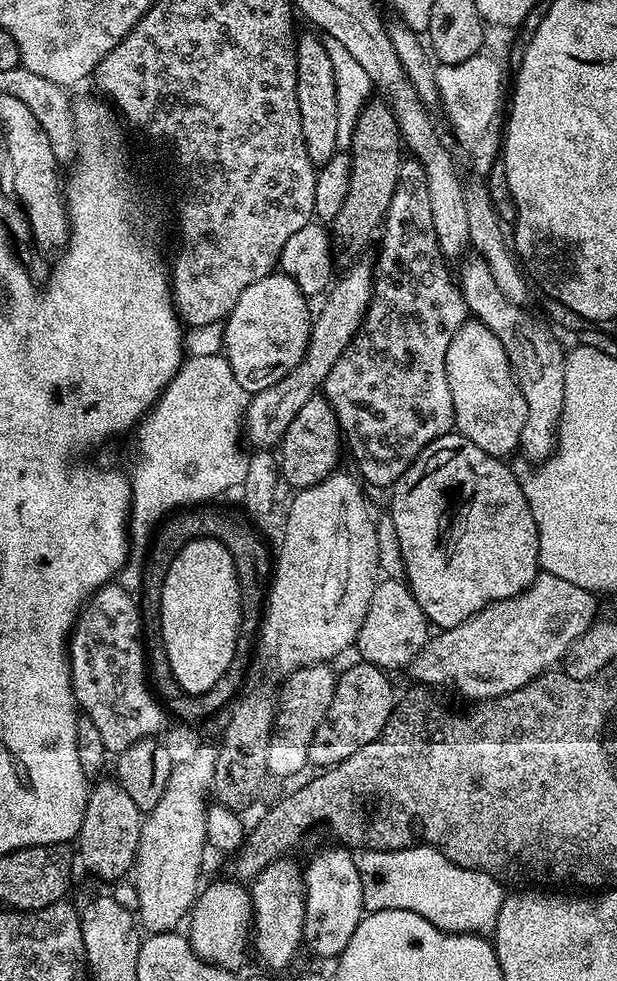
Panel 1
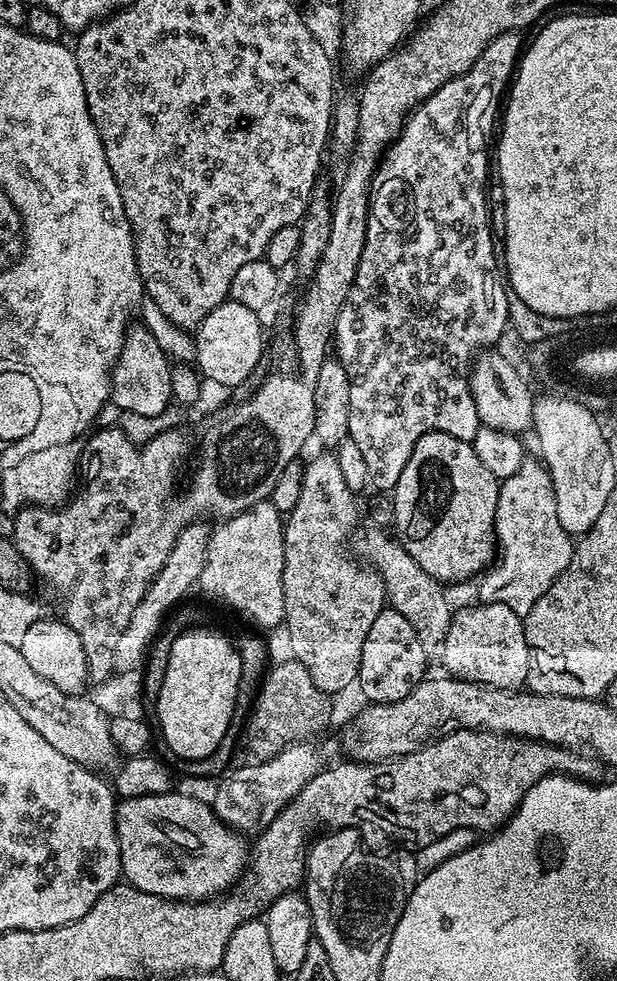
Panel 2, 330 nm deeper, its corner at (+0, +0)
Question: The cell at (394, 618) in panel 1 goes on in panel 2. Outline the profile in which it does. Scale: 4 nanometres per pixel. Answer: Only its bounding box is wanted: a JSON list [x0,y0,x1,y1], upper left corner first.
[442,603,530,690]

